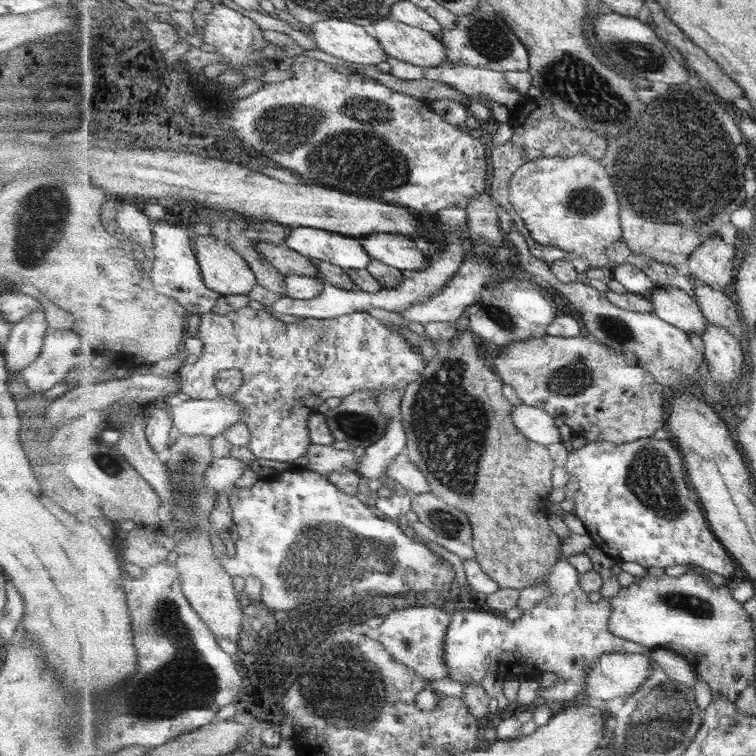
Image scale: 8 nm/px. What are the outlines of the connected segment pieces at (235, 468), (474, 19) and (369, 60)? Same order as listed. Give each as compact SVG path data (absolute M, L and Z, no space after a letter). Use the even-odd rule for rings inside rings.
M230 456L213 460L211 468L207 469L207 486L215 492L223 492L234 488L235 482L241 478L247 462L243 462Z
M483 1L473 13L461 15L459 25L455 25L453 29L444 28L440 39L447 46L449 60L455 64L471 65L502 73L529 70L527 45L517 37L507 19L497 13L491 3Z
M330 18L309 26L309 34L316 46L354 64L379 64L389 59L382 43L359 23L342 18Z

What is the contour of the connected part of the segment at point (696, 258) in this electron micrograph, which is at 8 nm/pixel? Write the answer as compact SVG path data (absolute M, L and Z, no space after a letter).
M715 235L691 255L689 278L699 279L713 288L727 286L736 278L739 260L735 258L740 258L735 244L727 244L720 235Z

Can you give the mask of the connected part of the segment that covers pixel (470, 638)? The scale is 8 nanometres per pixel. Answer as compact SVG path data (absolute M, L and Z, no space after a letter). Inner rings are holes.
M565 558L559 560L551 569L550 574L539 585L551 589L552 594L539 602L537 606L525 611L521 618L509 620L502 613L482 612L475 610L459 610L452 614L450 629L446 635L446 660L449 679L469 685L471 681L482 683L483 677L489 671L497 671L506 680L516 677L525 677L530 670L538 669L543 673L553 672L559 679L553 686L540 685L537 699L533 706L548 705L554 709L556 704L564 701L573 701L577 694L584 692L587 687L585 677L589 675L593 664L605 653L626 652L631 654L645 654L645 647L639 643L615 636L609 630L608 621L613 613L613 606L609 600L601 599L591 602L589 594L580 586L580 573Z

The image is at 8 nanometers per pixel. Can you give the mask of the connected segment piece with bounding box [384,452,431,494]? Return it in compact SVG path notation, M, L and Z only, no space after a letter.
M406 452L395 458L395 462L387 468L386 479L396 482L397 486L404 486L415 494L431 493L431 483L427 475L415 464Z

